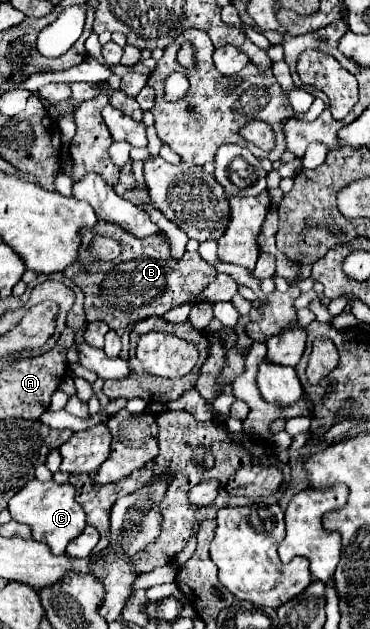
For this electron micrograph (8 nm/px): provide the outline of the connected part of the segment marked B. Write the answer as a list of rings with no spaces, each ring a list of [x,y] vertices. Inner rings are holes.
[[[98,221],[92,227],[94,235],[106,235],[114,233],[112,237],[122,245],[120,255],[114,261],[98,261],[90,259],[90,255],[84,251],[80,257],[80,263],[70,265],[66,269],[66,277],[72,279],[84,293],[84,311],[86,321],[104,321],[110,329],[122,331],[128,323],[142,321],[152,315],[164,315],[168,309],[188,303],[194,297],[194,289],[204,289],[208,283],[216,279],[216,269],[208,265],[200,253],[184,253],[180,261],[170,257],[168,241],[162,237],[132,237],[122,227],[106,221]],[[86,263],[90,263],[90,271],[84,271]]]

